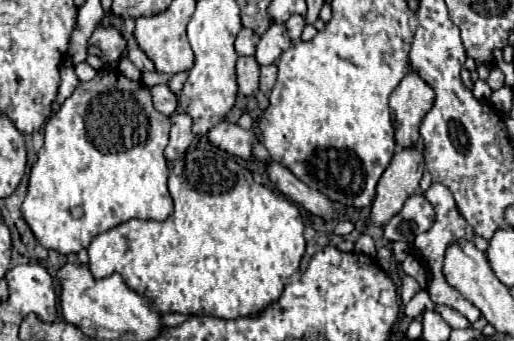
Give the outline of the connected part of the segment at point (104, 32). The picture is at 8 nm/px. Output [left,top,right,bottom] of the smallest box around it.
[89,26,127,62]

